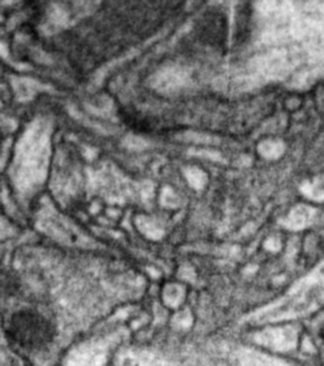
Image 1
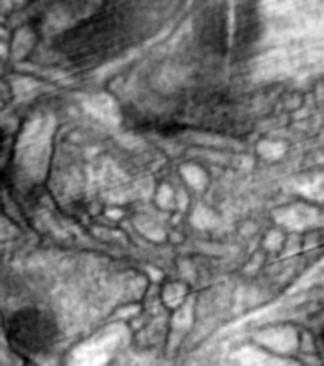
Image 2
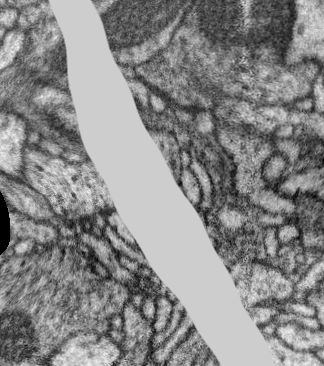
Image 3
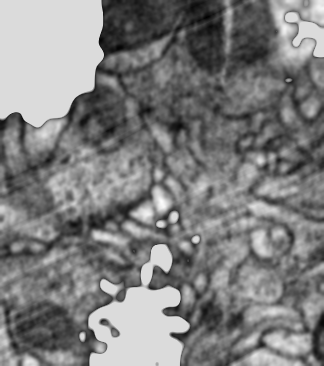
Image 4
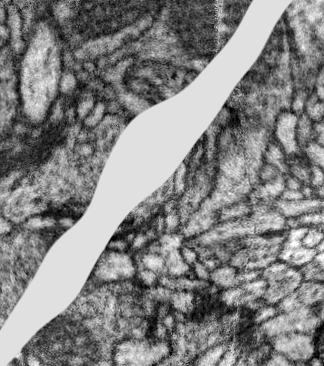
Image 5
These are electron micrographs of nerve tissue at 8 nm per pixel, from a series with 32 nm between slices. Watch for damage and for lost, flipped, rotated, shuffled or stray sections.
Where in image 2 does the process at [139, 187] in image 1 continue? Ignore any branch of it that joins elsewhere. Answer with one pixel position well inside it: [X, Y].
[74, 183]

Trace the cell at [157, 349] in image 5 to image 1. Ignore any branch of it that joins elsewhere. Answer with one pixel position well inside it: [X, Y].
[85, 359]

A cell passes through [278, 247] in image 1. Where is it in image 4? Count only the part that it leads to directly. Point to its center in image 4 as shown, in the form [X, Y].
[280, 233]

